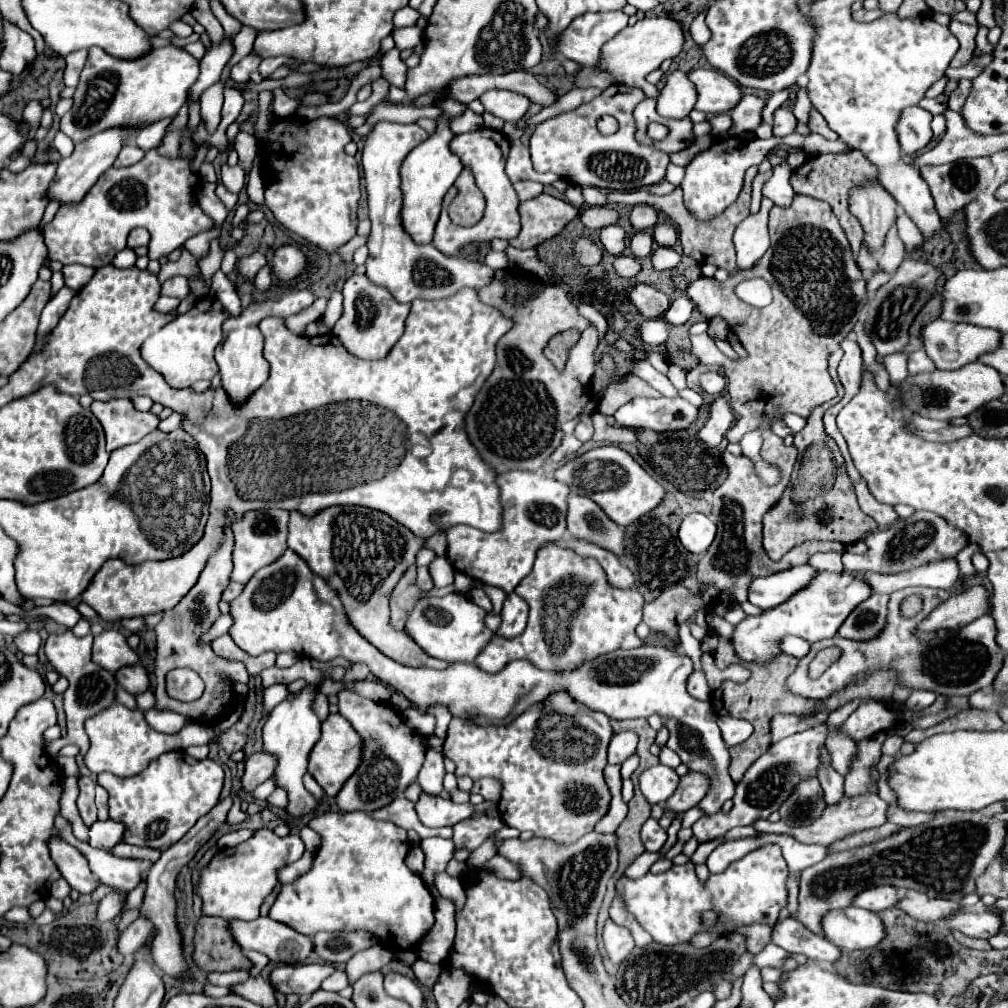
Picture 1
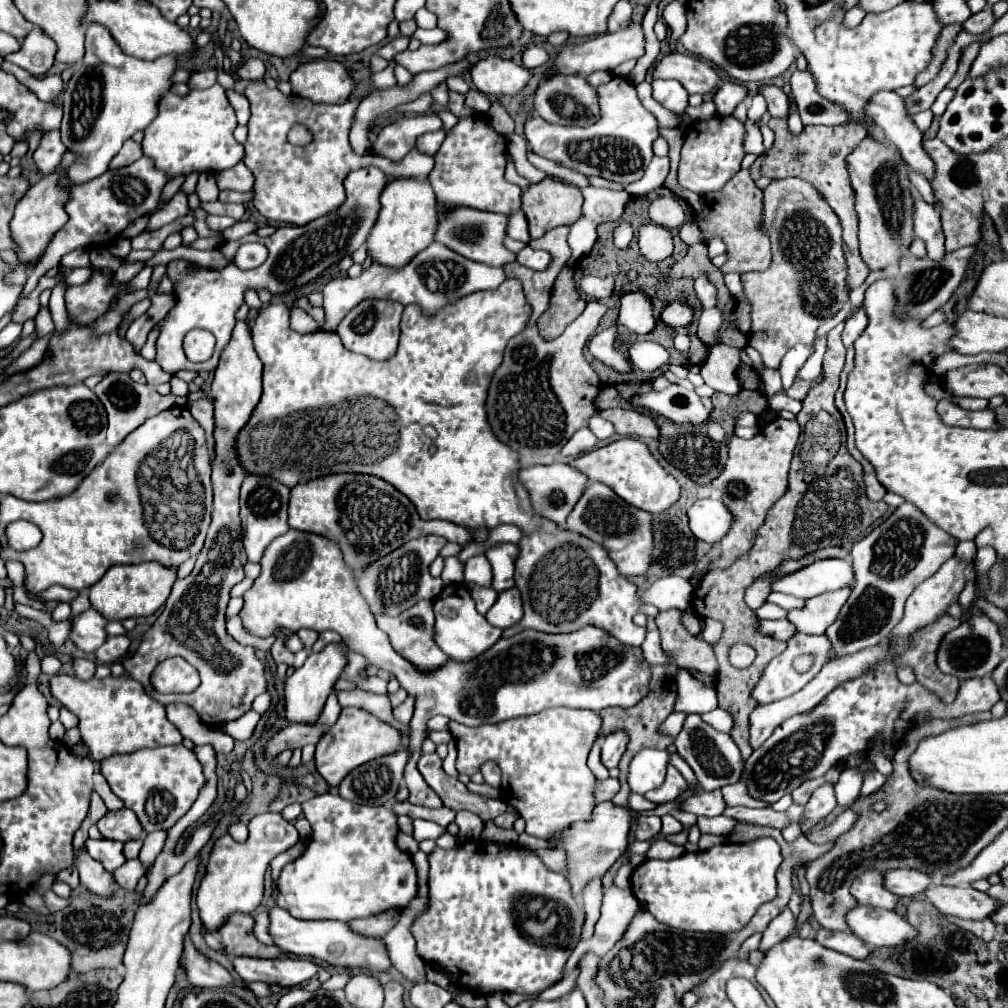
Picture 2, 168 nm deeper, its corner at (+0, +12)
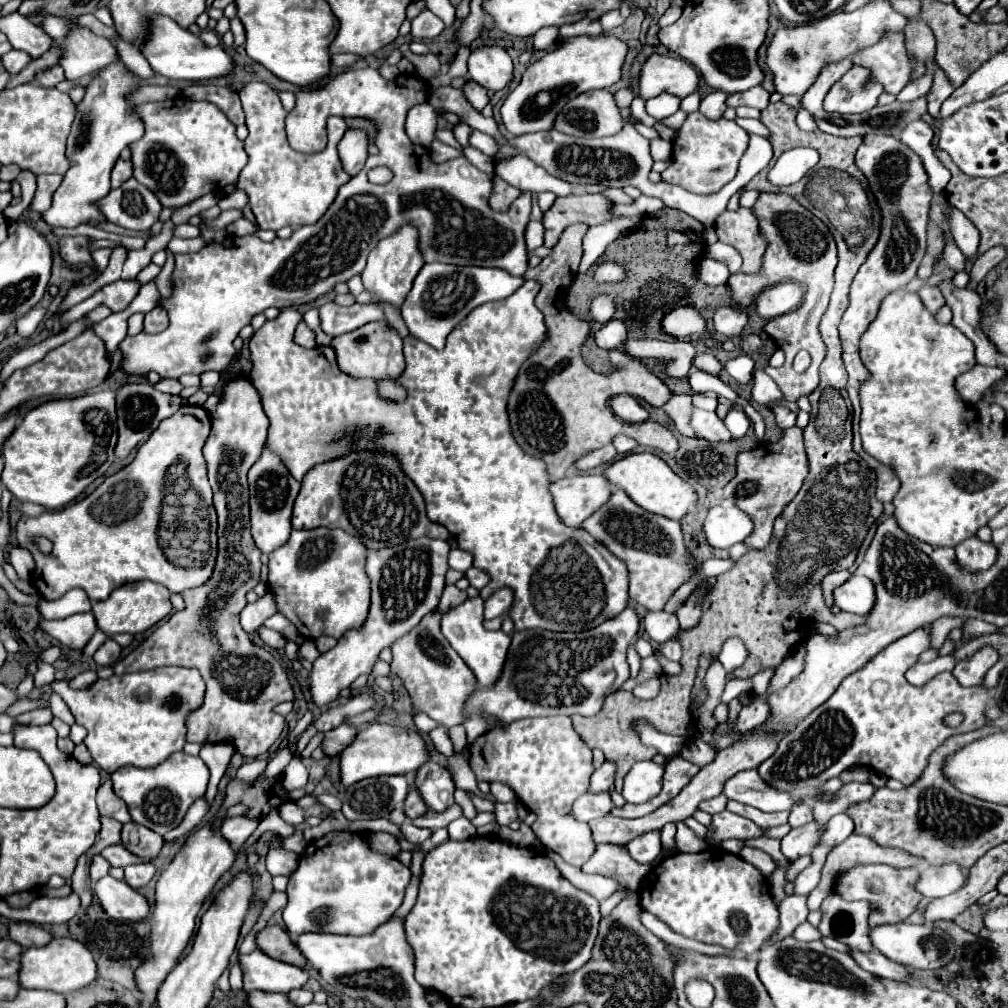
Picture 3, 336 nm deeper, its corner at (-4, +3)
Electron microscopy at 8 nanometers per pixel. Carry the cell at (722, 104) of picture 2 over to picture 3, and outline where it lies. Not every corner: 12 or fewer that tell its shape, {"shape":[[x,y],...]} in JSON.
{"shape":[[722,90],[708,94],[700,102],[700,112],[706,118],[718,120],[726,112]]}

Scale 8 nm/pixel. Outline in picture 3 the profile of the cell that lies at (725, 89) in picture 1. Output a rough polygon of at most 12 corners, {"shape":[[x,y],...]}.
{"shape":[[652,56],[640,74],[644,100],[686,98],[698,72],[680,56]]}

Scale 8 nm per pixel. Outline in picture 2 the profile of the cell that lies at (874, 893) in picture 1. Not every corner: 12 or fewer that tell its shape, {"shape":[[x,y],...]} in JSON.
{"shape":[[892,869],[888,891],[910,897],[926,891],[932,877],[918,869]]}

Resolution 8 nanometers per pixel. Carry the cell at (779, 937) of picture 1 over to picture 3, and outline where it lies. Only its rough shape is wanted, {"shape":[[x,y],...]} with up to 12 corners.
{"shape":[[848,952],[860,968],[898,982],[910,982],[906,966],[880,952]]}

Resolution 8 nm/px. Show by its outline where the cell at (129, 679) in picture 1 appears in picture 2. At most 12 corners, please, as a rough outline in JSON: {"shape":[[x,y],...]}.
{"shape":[[126,635],[106,637],[96,649],[96,661],[110,665],[128,653]]}

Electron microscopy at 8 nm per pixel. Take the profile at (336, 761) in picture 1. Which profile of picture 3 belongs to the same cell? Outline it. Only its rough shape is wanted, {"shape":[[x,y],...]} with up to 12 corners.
{"shape":[[374,722],[338,754],[340,782],[416,772],[416,730]]}

